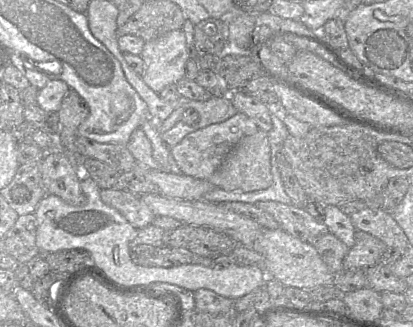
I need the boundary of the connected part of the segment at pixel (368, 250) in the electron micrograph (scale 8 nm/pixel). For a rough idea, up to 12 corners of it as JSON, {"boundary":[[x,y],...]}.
{"boundary":[[364,231],[343,260],[343,270],[378,264],[387,245]]}

